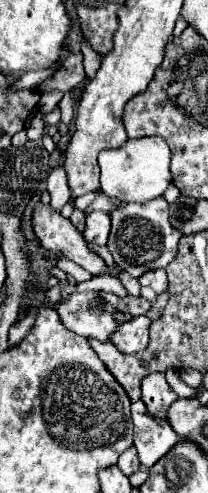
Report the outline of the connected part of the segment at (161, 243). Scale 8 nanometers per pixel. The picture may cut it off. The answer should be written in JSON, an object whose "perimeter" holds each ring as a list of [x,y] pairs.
{"perimeter":[[[158,196],[144,204],[138,202],[124,204],[118,210],[114,210],[110,216],[112,216],[112,232],[108,238],[108,250],[116,266],[130,272],[134,278],[142,276],[148,270],[166,268],[176,258],[182,232],[170,224],[168,202],[164,196]]]}

